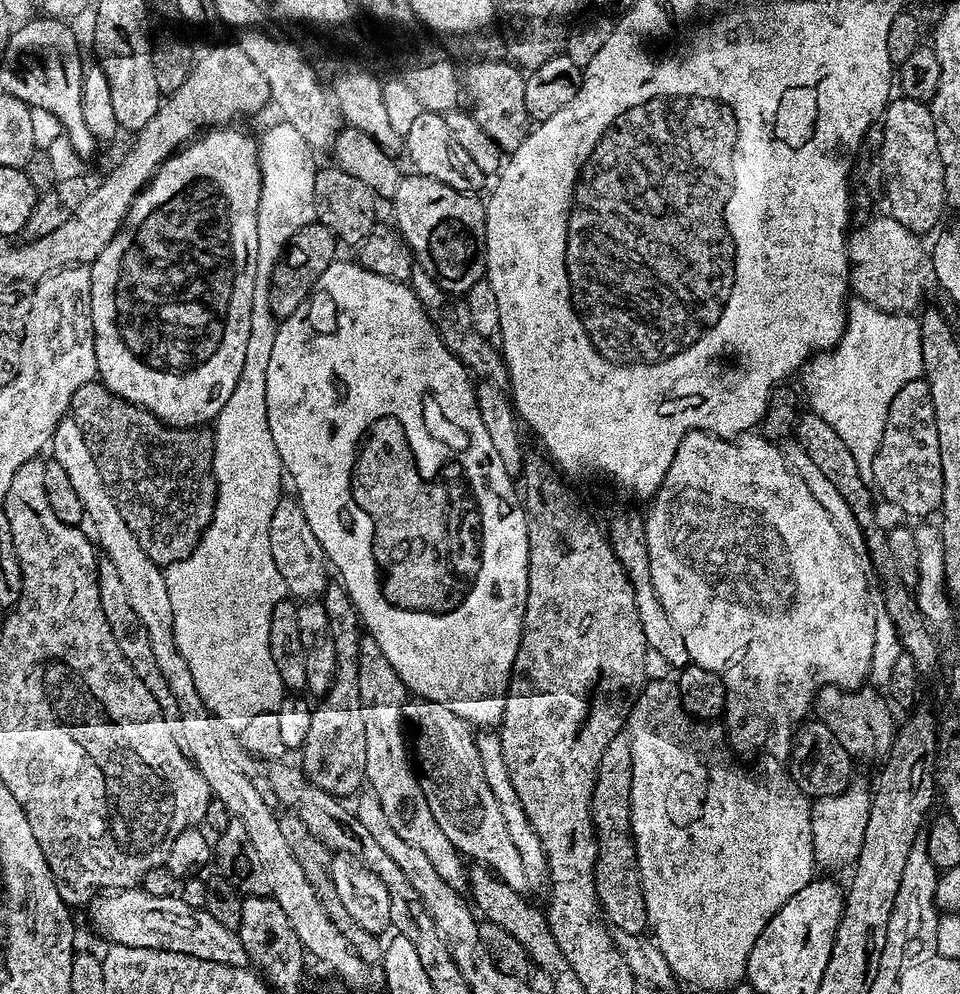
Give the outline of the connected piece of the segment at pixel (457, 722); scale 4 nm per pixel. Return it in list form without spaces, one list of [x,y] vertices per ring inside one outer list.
[[[409,699],[402,711],[411,731],[412,728],[416,731],[414,760],[418,765],[420,789],[428,803],[430,814],[442,828],[442,834],[446,834],[446,838],[450,838],[452,845],[465,857],[473,856],[472,860],[491,870],[497,880],[512,887],[514,891],[523,893],[528,880],[530,881],[530,869],[522,866],[522,857],[518,855],[518,850],[515,849],[514,842],[506,831],[506,822],[502,822],[502,812],[498,810],[498,802],[494,802],[494,794],[490,794],[490,786],[486,786],[486,778],[482,774],[482,764],[478,758],[473,725],[467,720],[458,718],[458,714],[442,706],[442,702],[433,700]]]

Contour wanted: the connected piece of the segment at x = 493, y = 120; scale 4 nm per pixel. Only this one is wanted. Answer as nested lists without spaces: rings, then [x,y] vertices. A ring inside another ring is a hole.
[[[476,60],[462,68],[462,96],[474,122],[494,138],[501,153],[511,154],[522,146],[530,131],[526,114],[525,73],[517,65],[504,60]],[[505,60],[505,61],[504,61]]]

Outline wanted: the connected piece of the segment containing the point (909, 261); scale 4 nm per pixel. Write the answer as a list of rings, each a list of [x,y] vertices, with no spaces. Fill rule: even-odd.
[[[890,214],[876,216],[861,228],[853,227],[848,238],[850,288],[861,301],[883,312],[912,314],[925,303],[924,291],[933,287],[932,262],[919,235],[902,226]]]

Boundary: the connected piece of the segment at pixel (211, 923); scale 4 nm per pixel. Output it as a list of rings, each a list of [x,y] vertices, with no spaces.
[[[140,886],[113,891],[104,894],[100,901],[92,908],[92,924],[112,944],[134,946],[135,948],[153,948],[193,956],[206,962],[228,964],[232,968],[243,968],[249,963],[248,952],[242,946],[239,935],[233,929],[222,926],[206,910],[191,908],[182,902],[179,895],[168,897],[154,897]]]

